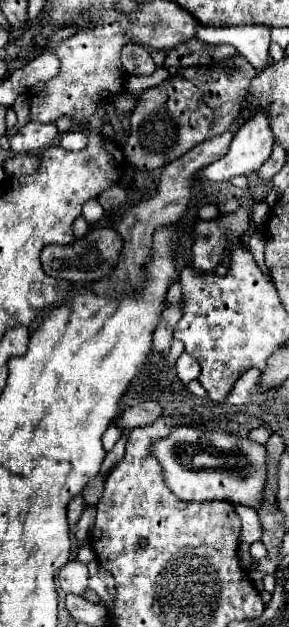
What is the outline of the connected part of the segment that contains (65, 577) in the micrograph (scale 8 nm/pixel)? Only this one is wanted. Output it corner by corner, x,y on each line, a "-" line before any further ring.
77,558
67,562
57,574
61,590
67,594
79,594
79,596
87,590
87,578
89,578
87,566
83,562
79,562

